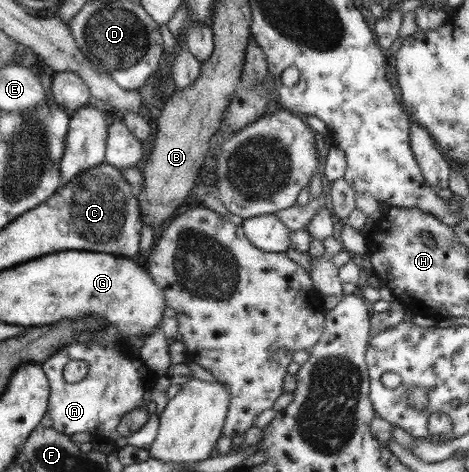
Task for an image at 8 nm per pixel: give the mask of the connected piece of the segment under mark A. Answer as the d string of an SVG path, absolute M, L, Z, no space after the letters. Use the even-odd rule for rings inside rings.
M107 325L104 329L105 333L99 340L62 345L39 364L49 384L46 413L52 419L51 427L67 437L78 432L89 432L92 436L102 436L114 446L130 445L140 449L147 448L157 433L159 419L155 413L150 414L147 422L128 438L120 436L116 427L125 414L151 402L150 390L158 376L146 370L137 357L127 358L127 350L121 350L126 338L112 325ZM70 360L82 360L88 365L85 377L78 382L66 383L62 379L62 366Z

